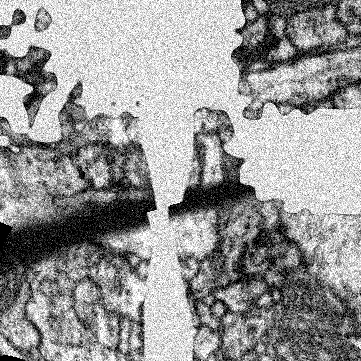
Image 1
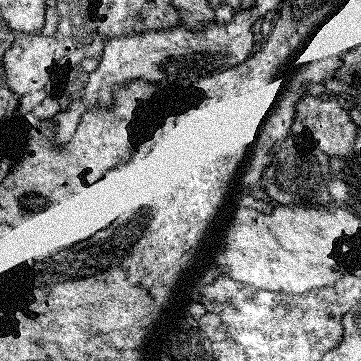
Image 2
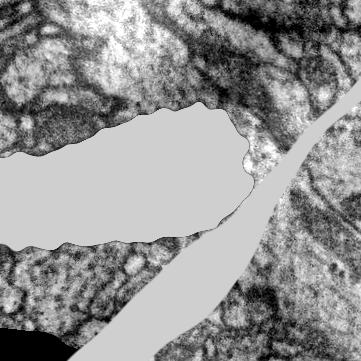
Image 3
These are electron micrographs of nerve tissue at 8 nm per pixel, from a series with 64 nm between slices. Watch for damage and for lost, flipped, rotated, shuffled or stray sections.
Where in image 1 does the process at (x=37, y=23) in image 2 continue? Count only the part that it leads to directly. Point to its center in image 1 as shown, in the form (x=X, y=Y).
(x=314, y=29)

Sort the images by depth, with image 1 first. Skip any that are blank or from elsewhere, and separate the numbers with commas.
1, 3, 2

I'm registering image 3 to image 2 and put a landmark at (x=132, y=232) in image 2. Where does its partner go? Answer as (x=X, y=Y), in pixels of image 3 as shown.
(x=292, y=192)

